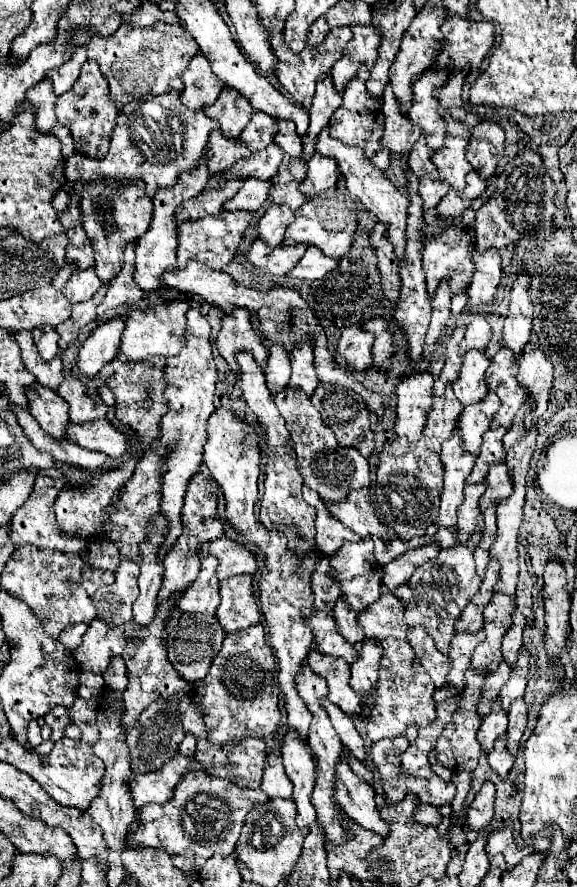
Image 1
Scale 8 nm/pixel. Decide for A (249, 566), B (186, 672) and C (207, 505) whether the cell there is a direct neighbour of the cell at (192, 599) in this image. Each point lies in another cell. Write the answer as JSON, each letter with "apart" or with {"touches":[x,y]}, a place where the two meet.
{"A":{"touches":[216,566]},"B":{"touches":[195,613]},"C":{"touches":[196,576]}}

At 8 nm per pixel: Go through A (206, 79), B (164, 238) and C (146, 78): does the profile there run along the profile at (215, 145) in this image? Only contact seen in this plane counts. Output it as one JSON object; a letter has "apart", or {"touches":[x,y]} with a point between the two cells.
{"A":"apart","B":{"touches":[208,159]},"C":"apart"}

